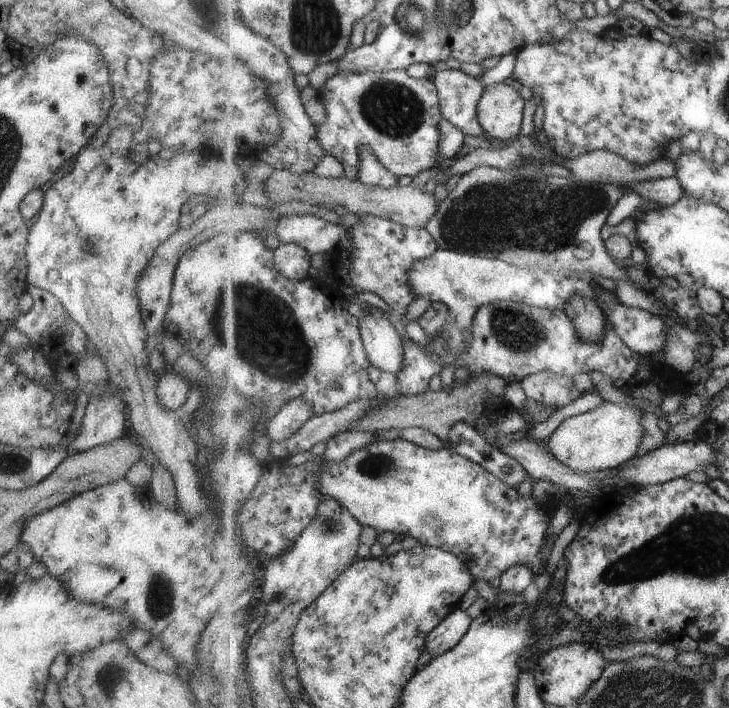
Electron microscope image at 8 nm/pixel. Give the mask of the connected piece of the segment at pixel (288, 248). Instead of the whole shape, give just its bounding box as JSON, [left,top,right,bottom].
[274,243,311,281]

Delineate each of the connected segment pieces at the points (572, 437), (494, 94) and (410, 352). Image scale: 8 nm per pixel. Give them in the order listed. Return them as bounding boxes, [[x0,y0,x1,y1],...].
[[544,402,643,470],[478,81,525,140],[395,338,444,395]]

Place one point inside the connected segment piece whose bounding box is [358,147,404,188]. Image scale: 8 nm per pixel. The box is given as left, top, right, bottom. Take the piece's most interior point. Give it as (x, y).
(373, 172)

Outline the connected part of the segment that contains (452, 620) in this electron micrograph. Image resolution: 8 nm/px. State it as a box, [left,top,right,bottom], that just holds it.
[427,609,473,657]

